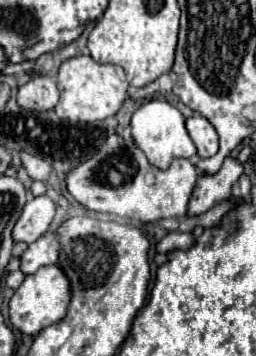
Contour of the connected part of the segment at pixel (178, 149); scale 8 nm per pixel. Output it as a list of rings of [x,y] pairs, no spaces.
[[[149,100],[141,104],[131,116],[129,128],[131,128],[131,138],[143,150],[149,164],[157,166],[159,170],[169,168],[169,162],[173,158],[191,158],[197,154],[195,144],[187,134],[183,114],[175,106],[171,106],[167,100]]]

